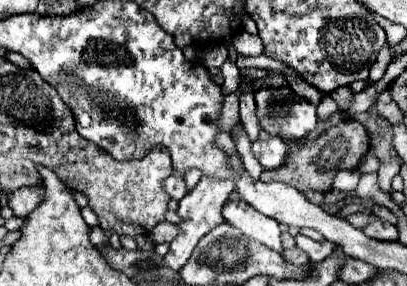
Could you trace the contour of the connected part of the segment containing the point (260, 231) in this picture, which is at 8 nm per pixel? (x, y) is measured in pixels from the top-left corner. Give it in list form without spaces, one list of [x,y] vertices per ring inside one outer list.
[[[243,200],[227,202],[225,208],[223,208],[223,218],[231,226],[235,226],[243,234],[247,234],[247,238],[253,238],[253,240],[265,244],[267,248],[271,248],[279,254],[283,252],[279,224],[275,220],[269,220],[269,216],[257,212],[255,208],[251,208]]]

